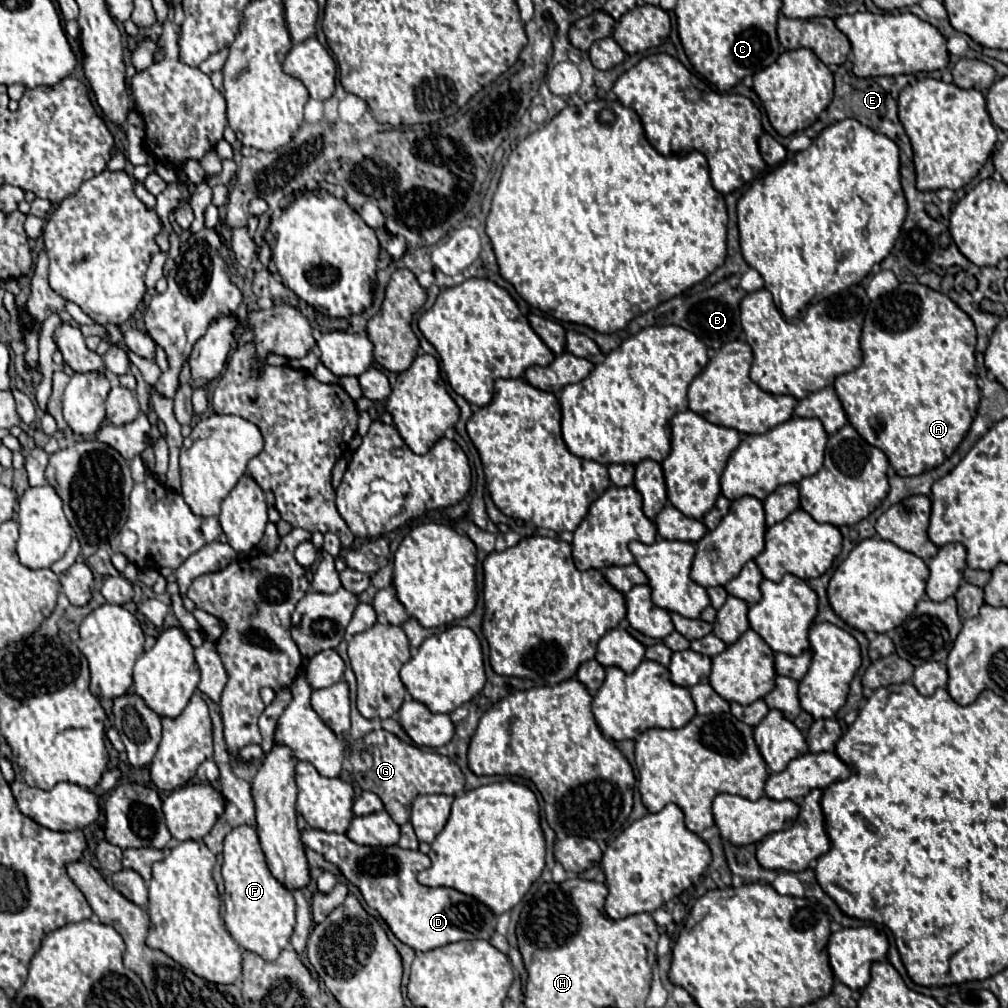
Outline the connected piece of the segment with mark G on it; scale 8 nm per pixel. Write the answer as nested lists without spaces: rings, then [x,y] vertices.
[[[383,729],[371,731],[361,739],[353,741],[349,745],[347,765],[349,773],[355,777],[361,789],[379,795],[385,805],[385,811],[397,825],[405,825],[409,821],[409,809],[417,795],[443,793],[457,797],[459,793],[463,793],[465,785],[465,777],[455,761],[439,753],[427,753],[415,745],[407,745]]]

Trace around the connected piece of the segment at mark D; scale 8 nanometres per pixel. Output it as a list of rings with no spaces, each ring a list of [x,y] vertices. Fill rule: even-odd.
[[[317,829],[301,831],[301,841],[305,847],[323,855],[325,861],[335,865],[347,883],[361,891],[365,903],[381,915],[393,935],[415,951],[431,951],[435,947],[465,939],[489,939],[495,931],[495,915],[477,899],[455,889],[431,889],[417,883],[417,873],[427,869],[431,863],[421,851],[405,851],[397,845],[365,847],[353,843],[347,835]],[[383,885],[391,885],[391,899],[385,899]]]

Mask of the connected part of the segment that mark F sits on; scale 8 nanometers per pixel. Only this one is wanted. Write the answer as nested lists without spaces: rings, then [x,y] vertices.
[[[249,825],[235,827],[223,841],[221,873],[225,881],[225,927],[231,937],[247,951],[257,953],[265,961],[275,961],[289,945],[295,925],[295,899],[267,869],[257,831]]]

